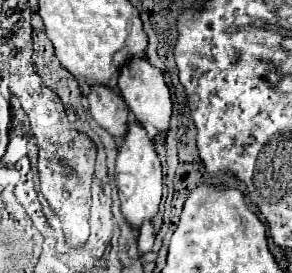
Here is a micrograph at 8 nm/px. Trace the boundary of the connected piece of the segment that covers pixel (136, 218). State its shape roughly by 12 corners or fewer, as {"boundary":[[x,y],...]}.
{"boundary":[[131,118],[117,154],[125,220],[139,230],[157,214],[161,160],[147,130]]}

